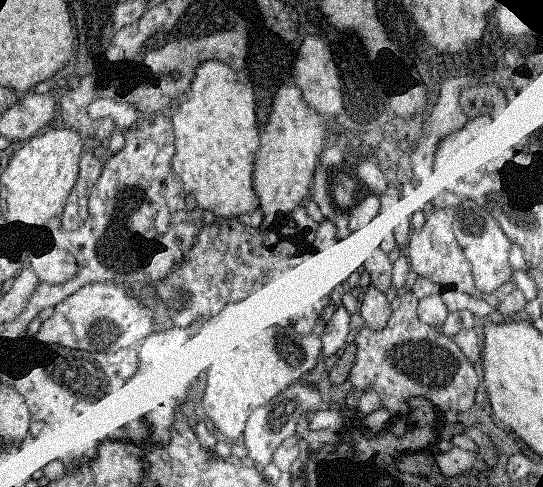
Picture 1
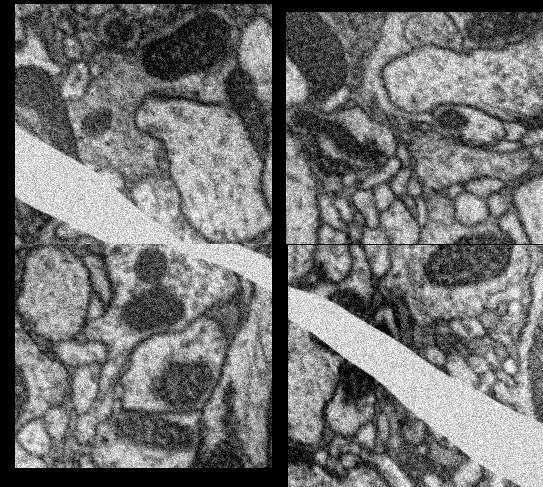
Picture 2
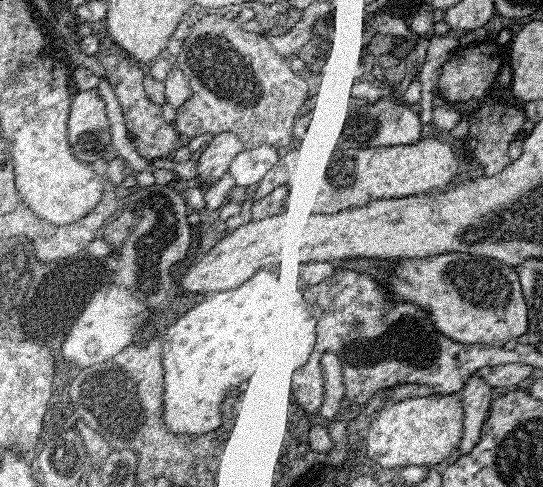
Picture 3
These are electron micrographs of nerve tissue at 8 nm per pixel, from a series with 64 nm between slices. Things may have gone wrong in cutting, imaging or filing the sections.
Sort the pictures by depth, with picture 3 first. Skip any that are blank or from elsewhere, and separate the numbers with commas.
3, 2, 1

